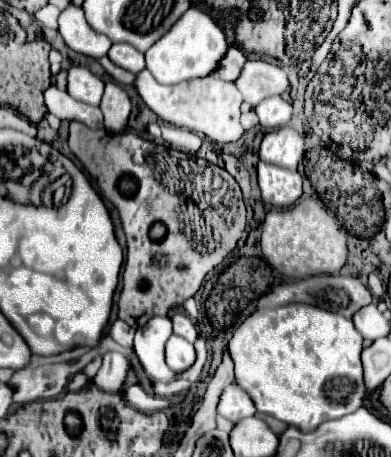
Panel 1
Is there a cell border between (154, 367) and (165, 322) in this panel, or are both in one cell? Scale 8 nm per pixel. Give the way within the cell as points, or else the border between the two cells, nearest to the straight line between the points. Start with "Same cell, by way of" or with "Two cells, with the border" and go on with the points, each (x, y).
Same cell, by way of (153, 345)

